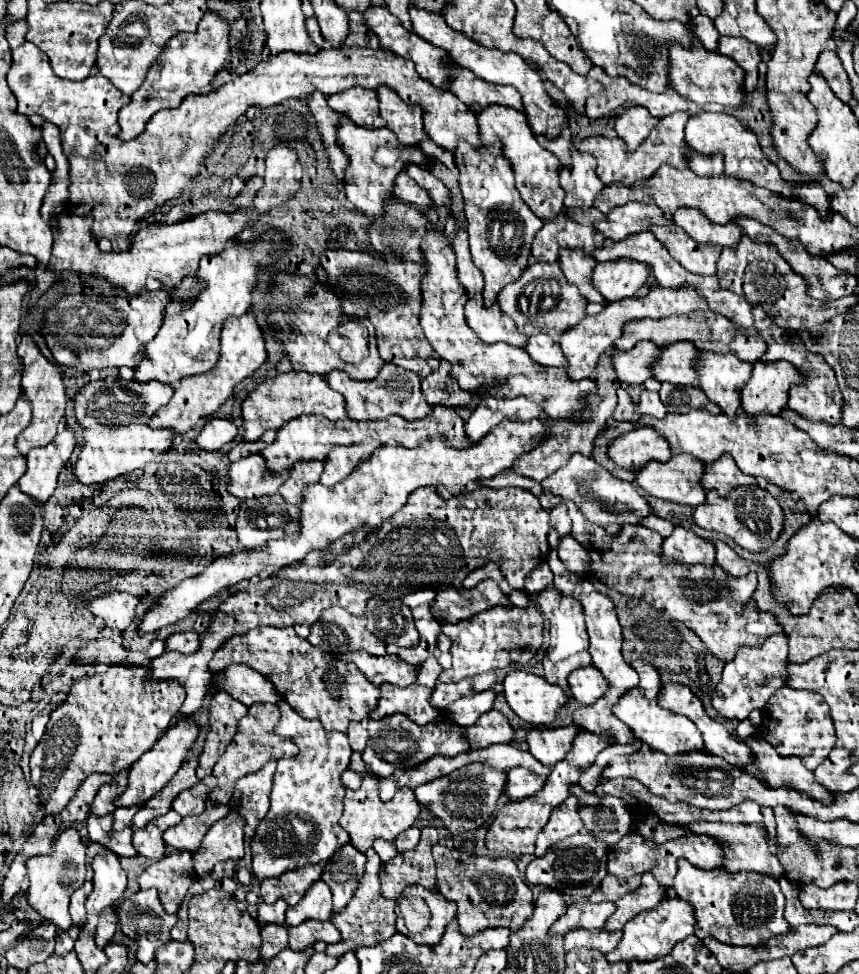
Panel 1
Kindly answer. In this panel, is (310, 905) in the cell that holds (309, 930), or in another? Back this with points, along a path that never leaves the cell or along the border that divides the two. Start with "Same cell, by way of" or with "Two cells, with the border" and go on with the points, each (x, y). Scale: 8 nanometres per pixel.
Two cells, with the border (286, 926), (301, 925), (304, 921), (310, 919), (315, 919), (318, 921), (330, 920)

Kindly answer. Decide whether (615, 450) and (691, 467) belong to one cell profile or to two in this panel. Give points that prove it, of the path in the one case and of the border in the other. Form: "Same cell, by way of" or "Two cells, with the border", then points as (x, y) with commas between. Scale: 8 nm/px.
Two cells, with the border (635, 472), (638, 471), (638, 469), (641, 469), (641, 466), (647, 465), (647, 462), (666, 462), (669, 461), (673, 457), (673, 455)

